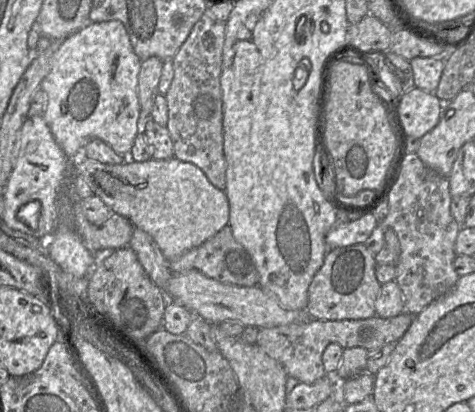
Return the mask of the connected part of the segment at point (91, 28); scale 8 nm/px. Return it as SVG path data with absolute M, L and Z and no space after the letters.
M118 20L87 23L62 41L40 86L47 94L47 107L42 116L71 162L82 156L84 146L93 138L103 140L120 156L131 151L138 134L140 69L141 60L133 50L125 26Z

